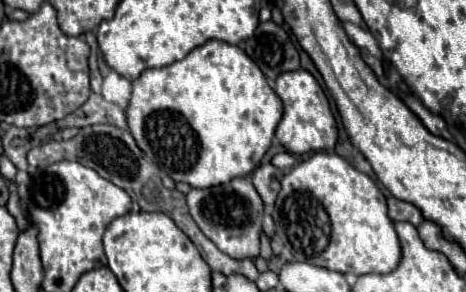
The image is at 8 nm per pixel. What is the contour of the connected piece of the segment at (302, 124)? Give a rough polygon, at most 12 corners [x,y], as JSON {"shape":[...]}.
{"shape":[[308,71],[278,75],[276,137],[290,153],[332,151],[338,129]]}

